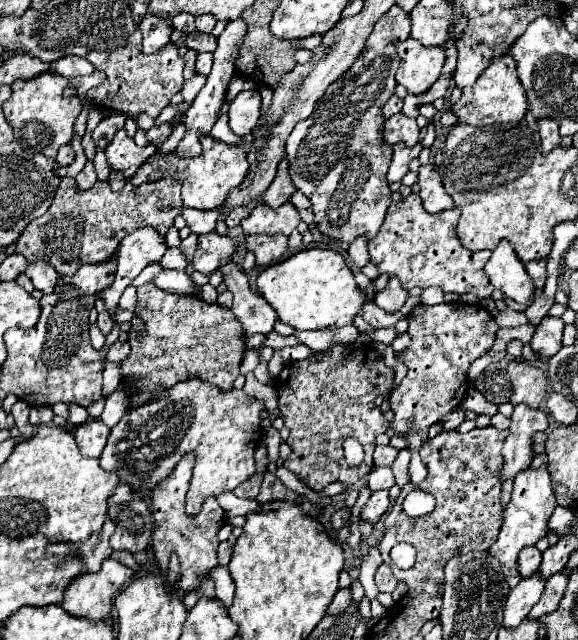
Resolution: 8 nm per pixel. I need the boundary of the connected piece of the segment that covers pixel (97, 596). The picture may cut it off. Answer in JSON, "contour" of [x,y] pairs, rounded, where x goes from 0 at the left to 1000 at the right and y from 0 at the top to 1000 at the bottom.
{"contour":[[[183,873],[170,895],[145,895],[125,908],[111,927],[107,948],[128,964],[176,970],[190,961],[204,923],[225,911],[228,902],[228,889],[197,873]]]}

